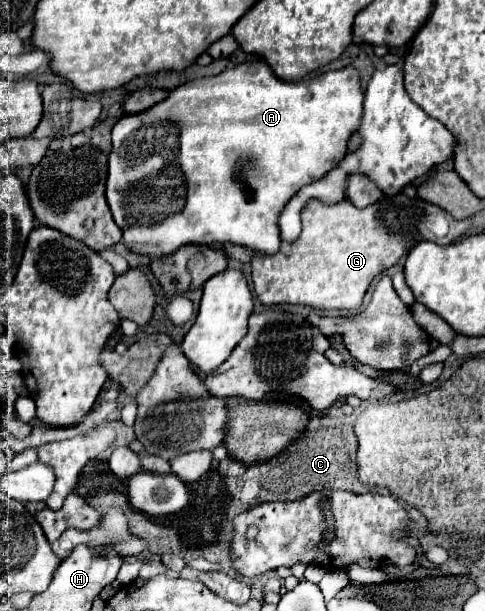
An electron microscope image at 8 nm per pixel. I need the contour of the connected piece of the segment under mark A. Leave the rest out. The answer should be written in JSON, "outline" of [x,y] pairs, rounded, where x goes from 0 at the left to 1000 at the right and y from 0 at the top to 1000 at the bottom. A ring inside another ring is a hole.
{"outline":[[[513,100],[497,103],[480,113],[464,113],[452,123],[439,126],[414,126],[390,136],[377,136],[361,142],[344,162],[332,169],[307,175],[303,182],[278,185],[278,188],[254,188],[237,208],[233,208],[233,247],[225,254],[225,290],[221,290],[221,329],[233,349],[237,365],[254,378],[254,398],[262,408],[278,414],[324,414],[336,421],[336,414],[357,414],[361,408],[377,401],[443,401],[443,398],[480,398],[480,401],[501,401],[534,414],[563,417],[575,411],[579,388],[575,388],[575,372],[571,372],[571,355],[592,336],[592,329],[625,306],[645,300],[649,293],[662,293],[678,277],[699,270],[699,264],[711,254],[715,231],[724,218],[736,214],[740,198],[744,198],[744,178],[748,178],[748,152],[740,139],[740,119],[732,110],[707,110],[695,116],[674,116],[662,126],[637,129],[637,133],[612,133],[612,136],[588,136],[563,123],[563,116],[538,103],[538,100]],[[270,283],[328,283],[320,290],[299,290],[270,296]]]}

